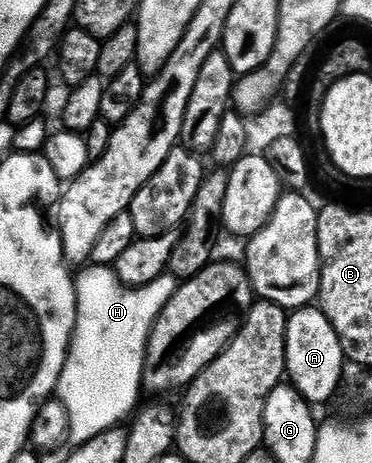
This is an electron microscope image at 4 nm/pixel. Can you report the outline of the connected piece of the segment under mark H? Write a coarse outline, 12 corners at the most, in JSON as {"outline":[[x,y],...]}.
{"outline":[[76,273],[55,396],[80,446],[138,407],[145,348],[177,292]]}

